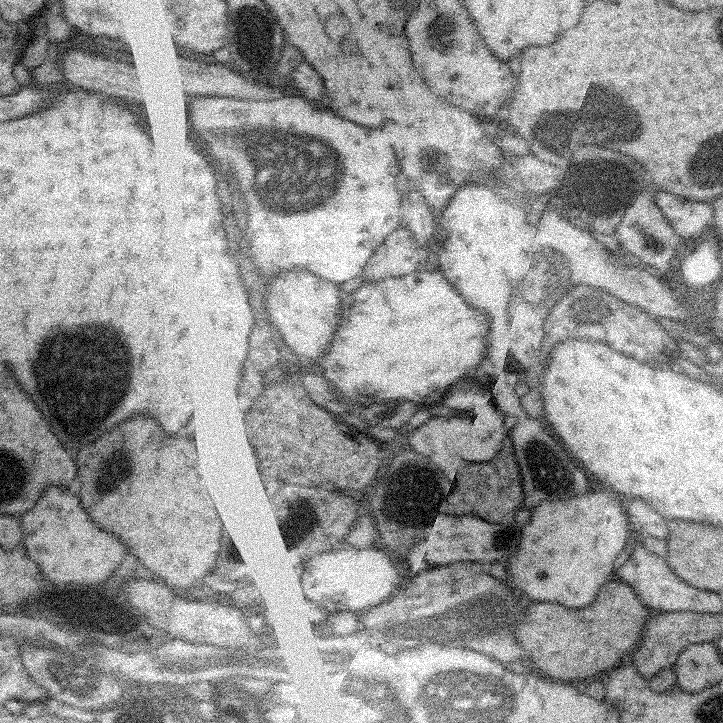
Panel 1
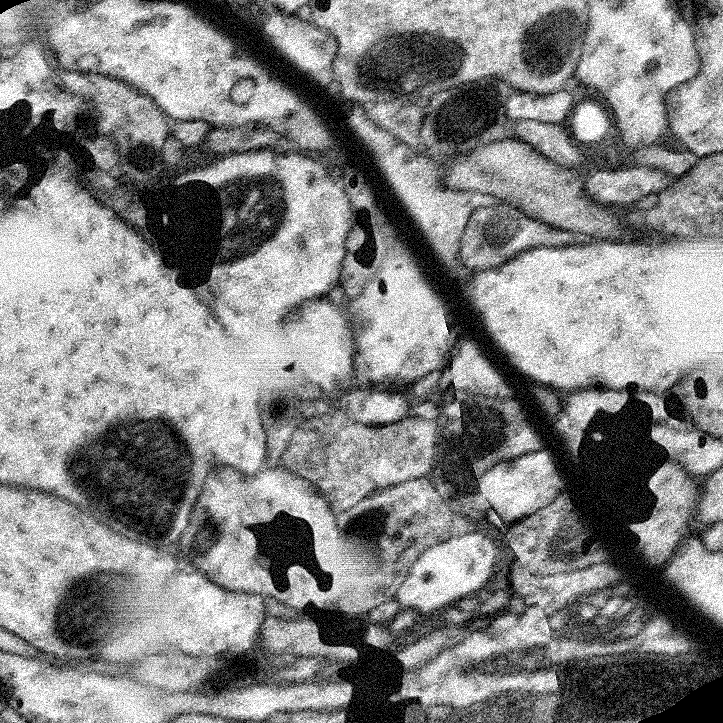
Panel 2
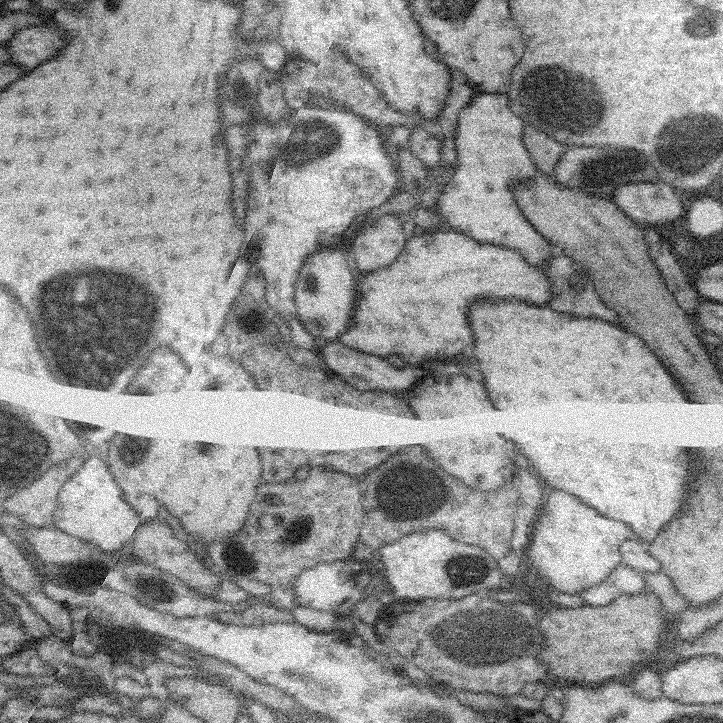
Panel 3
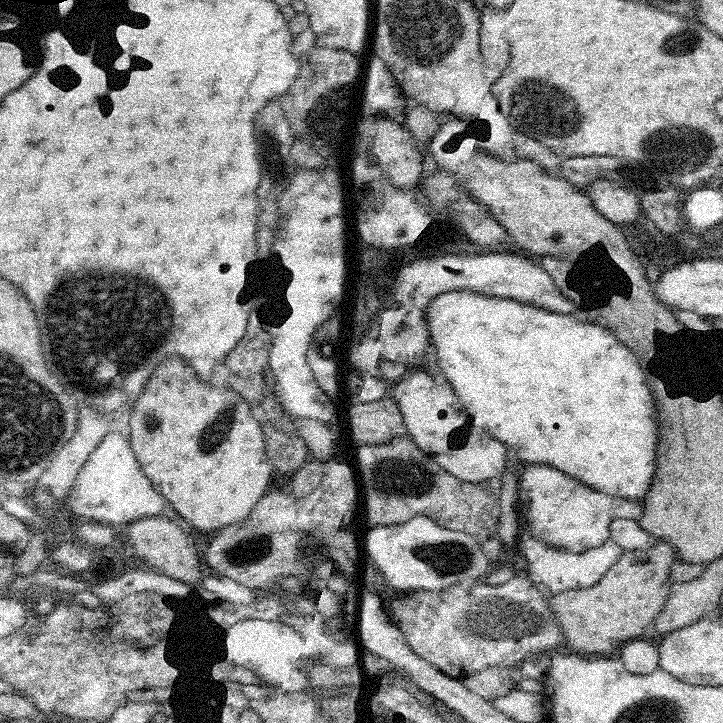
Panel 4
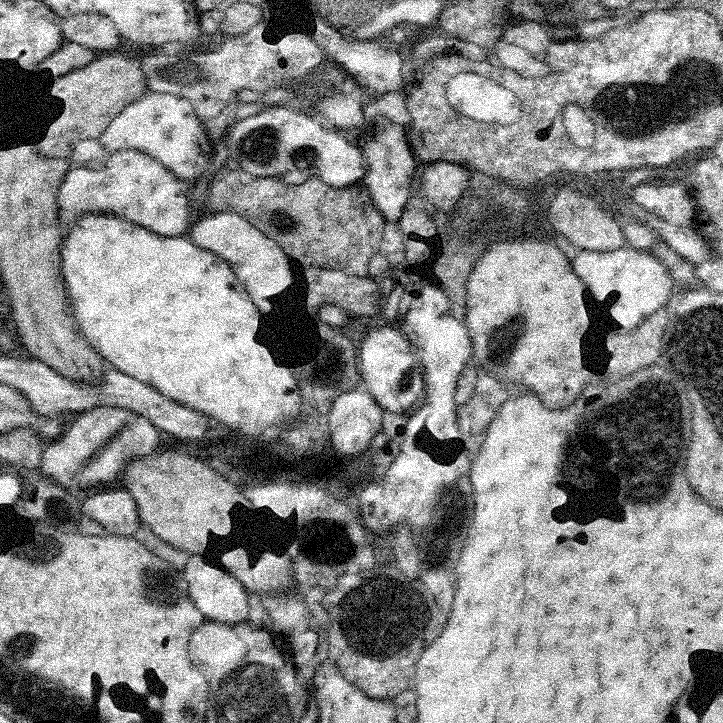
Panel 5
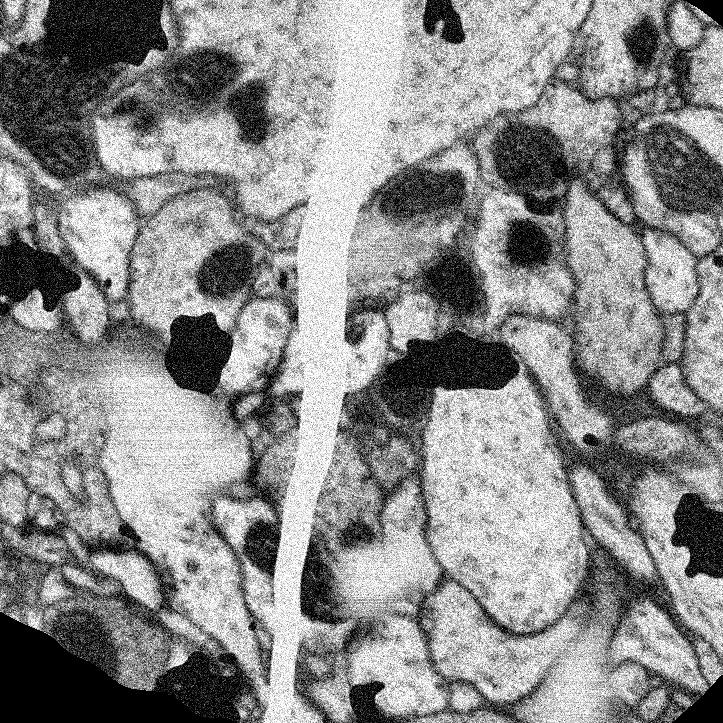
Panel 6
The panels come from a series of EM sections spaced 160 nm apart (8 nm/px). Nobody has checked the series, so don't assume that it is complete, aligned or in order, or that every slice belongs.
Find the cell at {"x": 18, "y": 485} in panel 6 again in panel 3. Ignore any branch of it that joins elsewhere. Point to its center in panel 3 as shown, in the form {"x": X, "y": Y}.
{"x": 212, "y": 702}

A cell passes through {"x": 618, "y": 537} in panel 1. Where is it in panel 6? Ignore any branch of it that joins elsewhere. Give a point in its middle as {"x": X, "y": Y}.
{"x": 467, "y": 646}

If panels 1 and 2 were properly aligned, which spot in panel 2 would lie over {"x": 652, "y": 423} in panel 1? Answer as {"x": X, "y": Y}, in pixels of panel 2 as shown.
{"x": 616, "y": 308}

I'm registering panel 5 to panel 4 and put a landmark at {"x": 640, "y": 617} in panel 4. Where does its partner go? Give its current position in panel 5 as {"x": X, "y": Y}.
{"x": 92, "y": 72}

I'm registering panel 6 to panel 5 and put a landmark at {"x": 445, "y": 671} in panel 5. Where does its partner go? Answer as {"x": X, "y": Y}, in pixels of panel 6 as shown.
{"x": 519, "y": 72}

